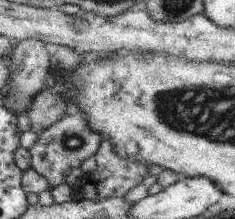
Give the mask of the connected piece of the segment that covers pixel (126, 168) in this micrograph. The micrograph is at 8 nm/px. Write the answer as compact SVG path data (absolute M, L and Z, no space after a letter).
M110 139L100 143L94 160L96 169L93 174L85 175L81 179L82 186L79 192L75 193L76 199L80 196L89 200L124 197L150 173L149 165L144 161L126 161L118 157Z

